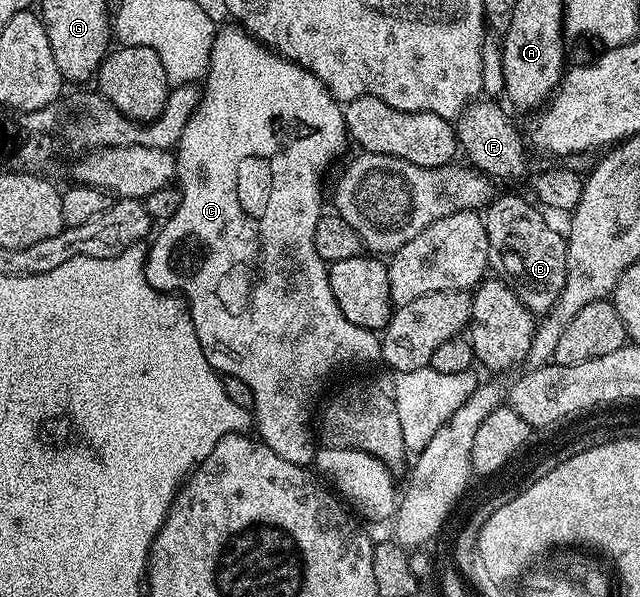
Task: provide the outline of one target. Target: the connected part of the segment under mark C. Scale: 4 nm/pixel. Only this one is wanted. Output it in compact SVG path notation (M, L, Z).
M229 23L226 29L218 28L211 47L209 73L203 82L197 110L187 121L187 127L183 127L183 135L175 146L175 181L181 191L179 211L175 211L175 215L171 215L171 219L156 230L157 238L155 233L153 246L148 246L145 259L145 277L149 285L161 293L180 295L189 306L189 314L195 323L195 335L199 335L199 347L203 347L207 363L211 363L211 367L225 377L243 379L243 383L251 387L251 395L255 395L252 412L255 414L256 436L267 447L271 447L271 451L275 451L279 459L287 459L287 463L306 467L312 466L315 461L315 444L313 445L313 437L309 434L308 421L313 417L313 400L320 395L325 380L344 365L369 365L372 361L381 361L380 336L374 330L351 323L351 319L347 319L347 315L339 311L335 291L331 291L327 262L319 259L319 251L315 251L315 223L319 223L323 212L321 180L324 179L329 164L344 151L345 145L347 146L347 134L342 102L329 94L329 89L314 73L307 71L302 65L296 65L294 61L280 57L236 24Z

